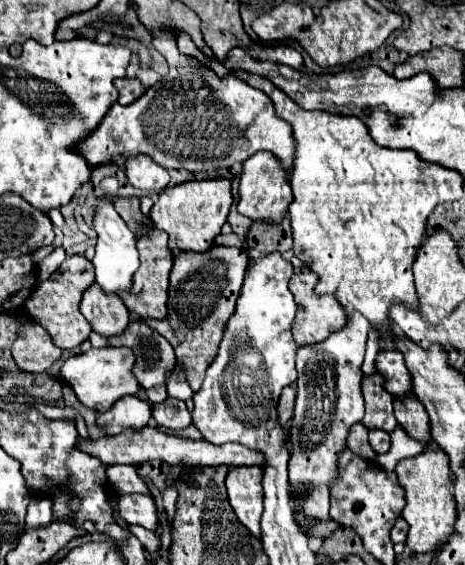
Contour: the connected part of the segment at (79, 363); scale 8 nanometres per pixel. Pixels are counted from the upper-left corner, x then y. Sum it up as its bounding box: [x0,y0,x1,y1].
[58,347,138,413]

